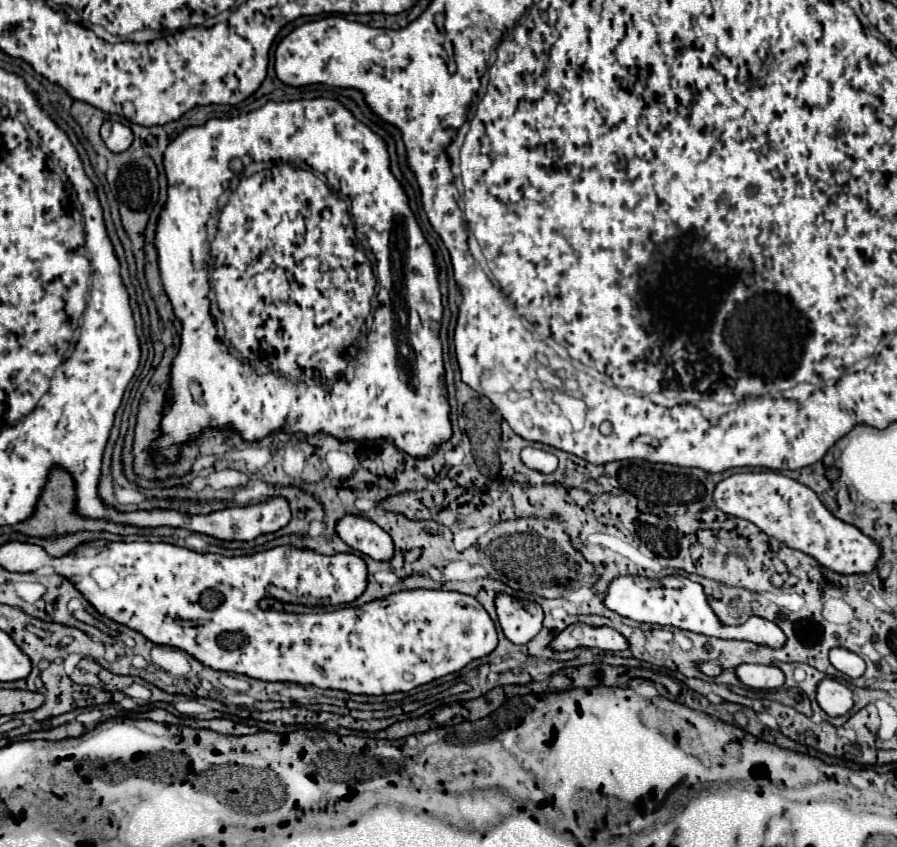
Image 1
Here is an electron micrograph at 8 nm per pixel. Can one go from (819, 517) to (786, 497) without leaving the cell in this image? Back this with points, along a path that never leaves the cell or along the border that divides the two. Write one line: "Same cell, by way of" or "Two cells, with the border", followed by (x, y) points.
Same cell, by way of (819, 512), (803, 490), (795, 488)

